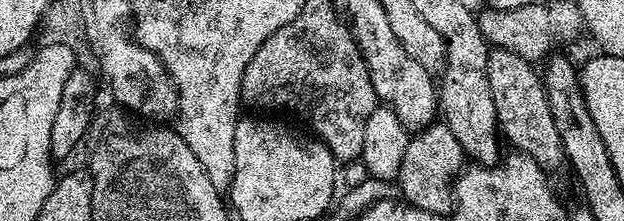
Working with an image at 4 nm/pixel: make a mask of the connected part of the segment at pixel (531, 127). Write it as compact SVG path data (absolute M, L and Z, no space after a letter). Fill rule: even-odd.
M493 49L489 52L487 77L491 81L491 97L495 97L497 126L507 143L509 138L513 146L510 148L530 155L546 169L564 164L565 150L561 147L559 129L555 129L555 117L551 117L551 105L545 96L545 84L538 68L515 53Z

